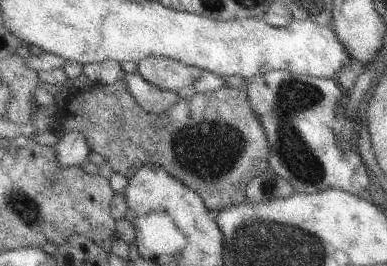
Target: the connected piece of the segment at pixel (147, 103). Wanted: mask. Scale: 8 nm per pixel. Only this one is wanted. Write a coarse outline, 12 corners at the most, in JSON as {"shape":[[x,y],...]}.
{"shape":[[122,73],[128,92],[152,114],[181,100],[138,73]]}

